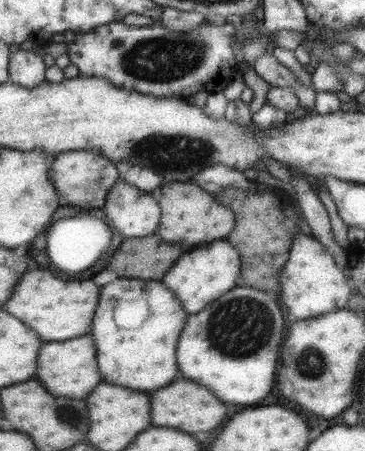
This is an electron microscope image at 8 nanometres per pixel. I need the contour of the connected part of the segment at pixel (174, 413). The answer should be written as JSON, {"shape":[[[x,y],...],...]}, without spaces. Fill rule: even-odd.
{"shape":[[[174,381],[168,387],[163,387],[150,393],[152,403],[152,423],[158,427],[174,427],[186,433],[202,433],[216,429],[226,415],[226,405],[210,389],[192,381]]]}

